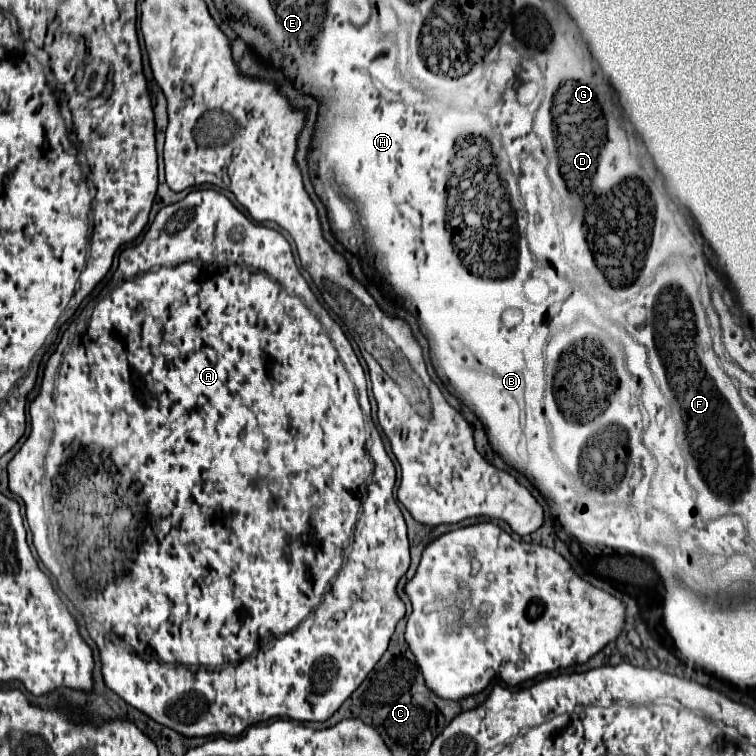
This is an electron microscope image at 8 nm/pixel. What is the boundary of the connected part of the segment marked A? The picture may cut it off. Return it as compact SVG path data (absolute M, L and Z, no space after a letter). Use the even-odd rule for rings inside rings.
M192 190L184 200L176 202L176 204L170 204L170 206L164 206L156 214L156 218L150 224L150 228L146 230L144 238L138 244L134 244L132 248L122 250L120 268L117 268L112 280L118 286L106 298L98 300L98 304L92 308L92 314L82 312L80 319L83 318L84 320L74 320L70 324L70 328L66 330L66 336L64 336L64 345L58 345L56 351L49 358L45 366L40 392L30 404L30 434L28 434L24 446L20 448L20 452L8 464L10 490L12 490L12 494L20 496L24 506L26 506L26 518L28 518L28 526L32 530L32 542L36 546L36 552L38 552L40 560L50 570L50 574L58 580L58 588L74 602L74 606L86 618L88 634L96 642L98 652L100 652L104 684L112 692L116 692L126 704L134 706L136 710L144 712L146 716L150 716L158 724L164 724L164 726L168 726L168 728L172 728L172 730L176 730L184 736L228 734L230 738L236 738L252 724L268 722L270 718L284 718L284 716L292 718L292 720L298 720L298 722L324 722L324 720L328 720L342 706L342 702L364 682L364 678L370 674L370 670L382 658L382 654L388 648L390 636L394 634L396 622L404 616L404 604L396 594L396 584L406 574L406 570L410 566L407 525L402 518L402 512L400 512L396 500L392 498L394 482L396 482L394 464L385 449L376 449L376 446L384 448L382 438L380 438L379 431L372 422L367 423L367 421L370 421L367 413L371 411L371 404L368 398L365 372L362 370L348 338L344 336L342 328L332 320L326 310L322 312L320 302L312 294L304 276L298 272L294 255L292 256L292 244L286 242L287 239L284 236L288 232L272 221L256 223L244 216L224 194L220 194L216 190ZM190 666L198 666L198 670L192 672Z

